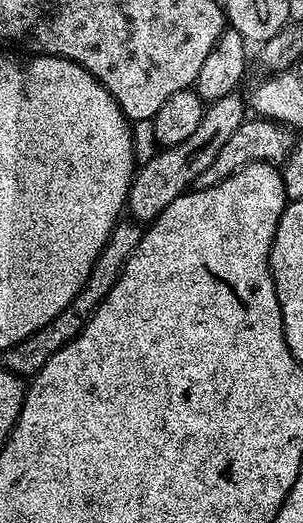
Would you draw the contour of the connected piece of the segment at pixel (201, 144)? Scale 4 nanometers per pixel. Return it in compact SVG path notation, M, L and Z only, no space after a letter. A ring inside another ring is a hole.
M235 92L224 95L218 100L211 101L205 107L202 123L194 130L190 138L180 142L177 147L170 147L157 151L150 162L142 164L133 175L131 190L128 191L127 207L131 215L142 222L156 218L174 198L187 192L202 173L217 160L218 151L230 140L231 135L244 124L248 114L248 104Z

